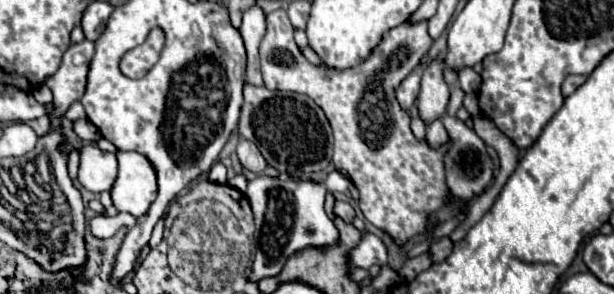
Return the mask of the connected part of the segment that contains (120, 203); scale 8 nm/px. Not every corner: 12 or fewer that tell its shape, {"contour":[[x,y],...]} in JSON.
{"contour":[[117,150],[113,206],[139,218],[157,196],[143,154]]}

